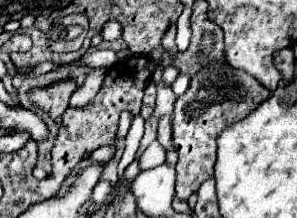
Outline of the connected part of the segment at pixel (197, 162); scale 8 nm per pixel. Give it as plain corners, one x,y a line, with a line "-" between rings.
210,63
208,67
200,69
198,75
192,77
188,91
176,99
172,123
172,143
178,153
176,197
180,201
188,201
190,193
196,191
206,177
212,175
218,135
232,123
242,121
242,117
250,115
256,105
260,105
268,97
270,91
264,89
254,77
246,75
240,69
232,69
230,65

